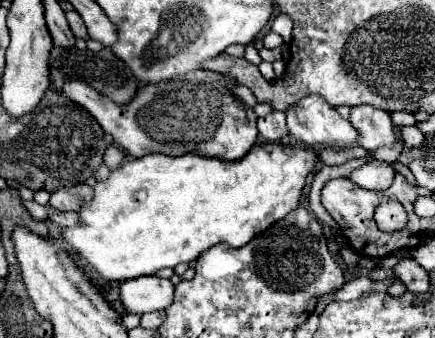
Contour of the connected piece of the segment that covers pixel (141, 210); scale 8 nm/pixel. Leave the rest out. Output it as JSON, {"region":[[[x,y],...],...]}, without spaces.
{"region":[[[266,143],[264,149],[262,145],[256,145],[246,157],[234,163],[192,153],[182,157],[154,153],[142,159],[130,159],[110,171],[108,179],[94,185],[92,201],[82,201],[78,209],[80,225],[64,227],[60,239],[80,265],[88,265],[102,281],[126,281],[154,275],[158,269],[196,261],[206,249],[218,243],[242,247],[256,233],[262,233],[274,221],[298,207],[306,177],[318,163],[314,149],[292,153],[284,151],[280,145],[272,145],[270,150],[268,147],[270,143]]]}

